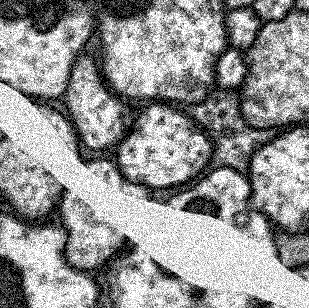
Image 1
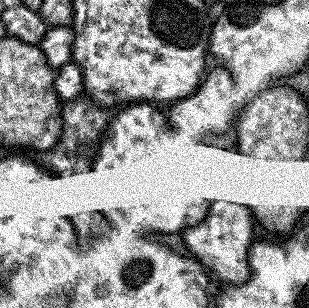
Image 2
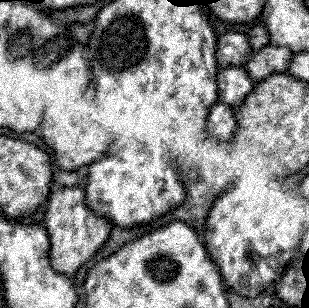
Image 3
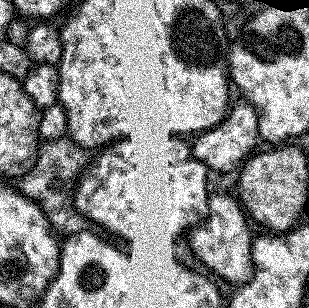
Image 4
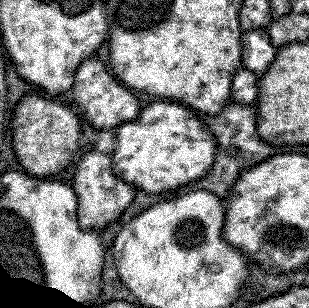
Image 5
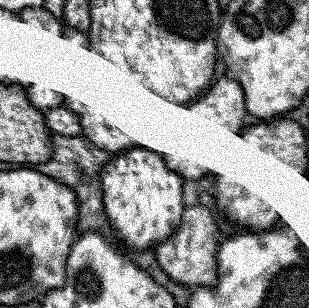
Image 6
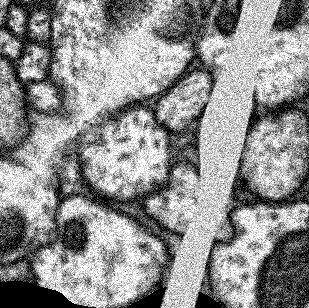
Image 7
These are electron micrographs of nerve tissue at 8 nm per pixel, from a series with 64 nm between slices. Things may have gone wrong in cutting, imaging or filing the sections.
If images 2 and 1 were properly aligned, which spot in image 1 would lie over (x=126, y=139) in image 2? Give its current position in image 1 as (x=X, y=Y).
(x=175, y=134)

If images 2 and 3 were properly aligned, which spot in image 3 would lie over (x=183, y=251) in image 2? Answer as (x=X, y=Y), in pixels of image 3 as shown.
(x=110, y=249)

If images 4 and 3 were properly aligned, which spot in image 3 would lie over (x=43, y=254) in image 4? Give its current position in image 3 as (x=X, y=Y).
(x=218, y=245)

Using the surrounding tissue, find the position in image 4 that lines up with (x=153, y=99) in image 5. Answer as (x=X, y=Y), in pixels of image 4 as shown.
(x=184, y=136)

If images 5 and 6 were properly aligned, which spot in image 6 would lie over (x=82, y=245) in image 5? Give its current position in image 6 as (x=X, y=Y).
(x=212, y=303)

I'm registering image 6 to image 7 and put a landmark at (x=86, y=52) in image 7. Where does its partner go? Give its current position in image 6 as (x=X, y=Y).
(x=127, y=46)

